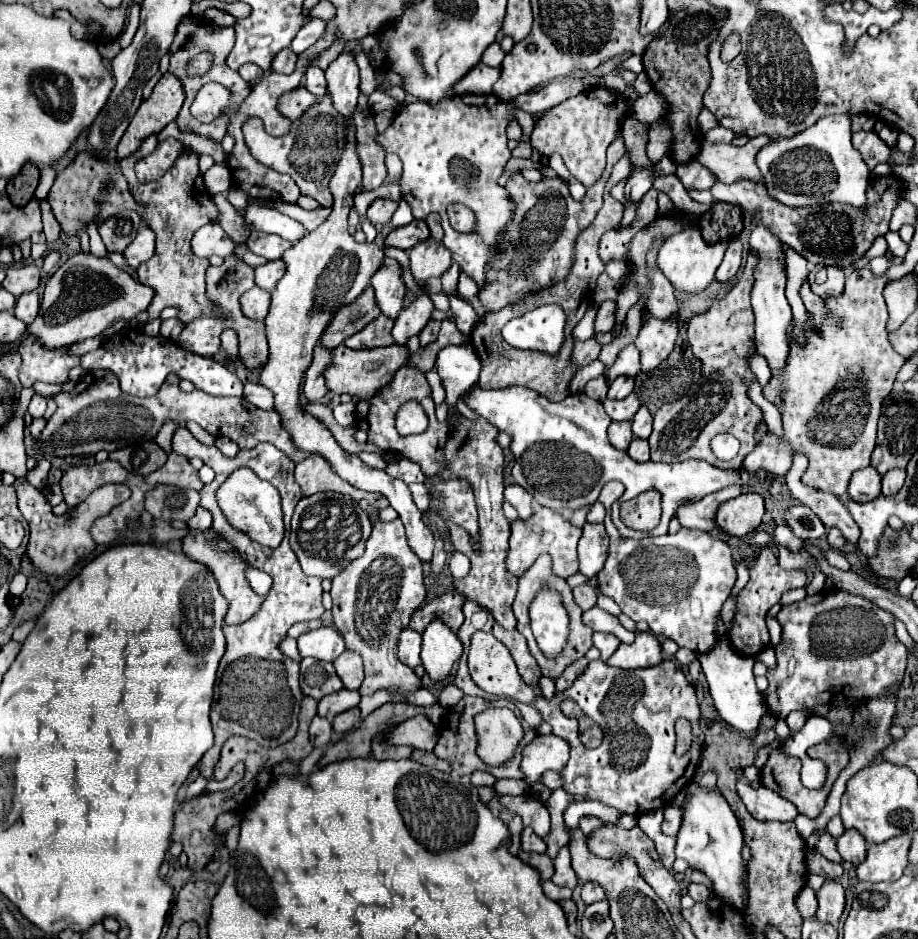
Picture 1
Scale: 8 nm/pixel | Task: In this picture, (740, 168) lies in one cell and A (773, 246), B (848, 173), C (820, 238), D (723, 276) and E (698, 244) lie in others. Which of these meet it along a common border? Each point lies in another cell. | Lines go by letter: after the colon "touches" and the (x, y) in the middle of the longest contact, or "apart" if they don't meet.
A: apart
B: touches (757, 163)
C: touches (740, 180)
D: apart
E: apart

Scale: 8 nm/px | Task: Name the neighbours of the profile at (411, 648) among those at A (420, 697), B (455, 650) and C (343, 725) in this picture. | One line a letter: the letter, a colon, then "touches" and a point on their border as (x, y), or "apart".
A: apart
B: touches (420, 650)
C: apart

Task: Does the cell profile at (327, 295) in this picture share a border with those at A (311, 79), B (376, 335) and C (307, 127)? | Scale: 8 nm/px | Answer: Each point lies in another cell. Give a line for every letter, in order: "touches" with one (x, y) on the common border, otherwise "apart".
A: touches (326, 81)
B: apart
C: touches (340, 150)

